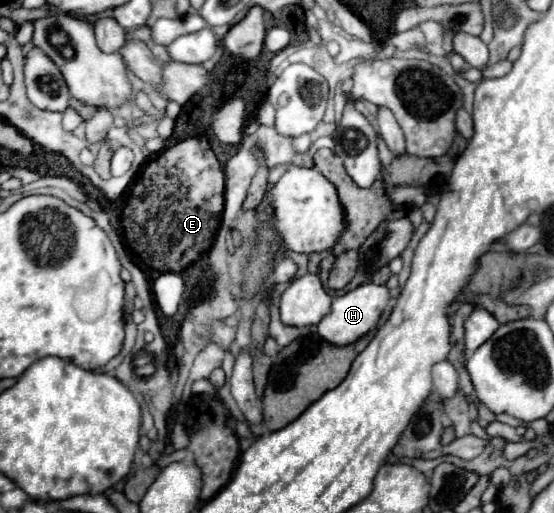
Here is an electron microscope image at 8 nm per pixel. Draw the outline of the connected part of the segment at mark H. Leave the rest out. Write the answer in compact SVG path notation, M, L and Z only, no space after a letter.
M365 282L365 284L357 286L355 290L351 290L351 292L333 300L331 312L327 316L323 316L323 320L317 324L319 336L325 338L331 344L339 344L339 346L351 344L355 340L359 340L361 336L365 336L379 322L387 304L389 304L387 286L379 286L375 282Z

